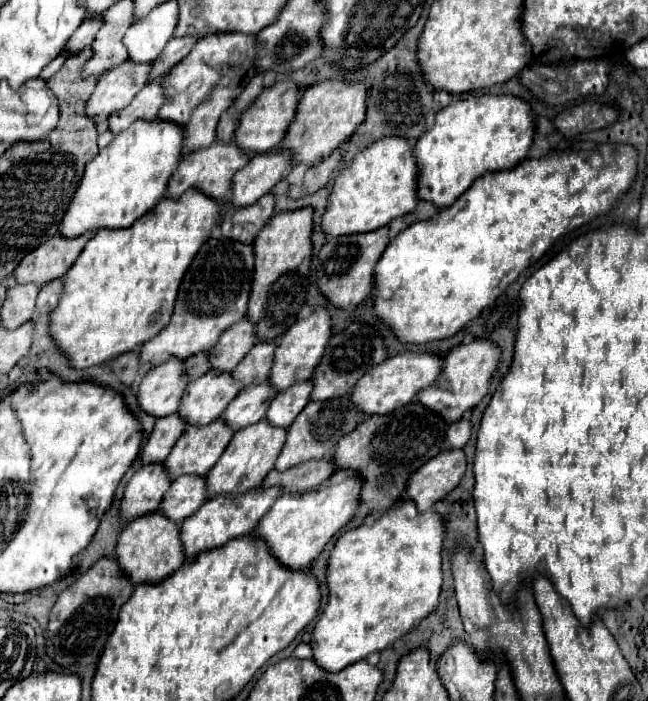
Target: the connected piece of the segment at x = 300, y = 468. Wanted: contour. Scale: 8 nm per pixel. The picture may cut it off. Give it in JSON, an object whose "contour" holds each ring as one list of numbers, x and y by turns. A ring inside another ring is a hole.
{"contour":[[330,457,322,459,310,459,300,465,294,465,286,471,270,471,264,479,262,485,272,487,272,485,282,485,284,493,288,491,310,491,324,483,332,473,336,471,336,463]]}

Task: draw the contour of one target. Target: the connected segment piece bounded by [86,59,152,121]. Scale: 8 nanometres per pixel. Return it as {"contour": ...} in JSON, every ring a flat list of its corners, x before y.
{"contour":[[126,59,118,67,106,71,86,103,86,113,98,121,130,105,134,95,150,81,150,67,152,63,130,63,130,59]]}

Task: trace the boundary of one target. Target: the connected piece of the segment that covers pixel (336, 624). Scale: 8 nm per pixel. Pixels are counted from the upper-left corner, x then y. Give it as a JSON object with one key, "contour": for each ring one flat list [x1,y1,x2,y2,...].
{"contour":[[412,499,402,501,398,507,386,511,370,527,360,525,338,537,328,561,330,597,324,613,312,631,314,661,326,671,340,671,374,651,390,647,408,631,418,627,438,607,442,591,442,547,446,529,438,513,420,513]]}

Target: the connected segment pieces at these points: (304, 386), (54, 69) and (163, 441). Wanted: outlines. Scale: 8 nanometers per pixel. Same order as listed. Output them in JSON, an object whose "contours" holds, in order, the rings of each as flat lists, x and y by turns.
{"contours":[[[310,379,278,393,270,403,266,419,276,427,290,427,290,423,308,403,310,403]],[[62,52,60,55,58,55,58,57,56,57,56,59,44,67,39,77,45,81,48,81,48,79,50,79,60,70,67,57,68,55,65,52]],[[178,413,158,419,154,431,150,433,150,437,146,441,146,447,142,449,144,463,164,461,168,451,174,447,176,439,182,435,184,427,186,425,184,425,184,421,182,421,182,417]]]}

